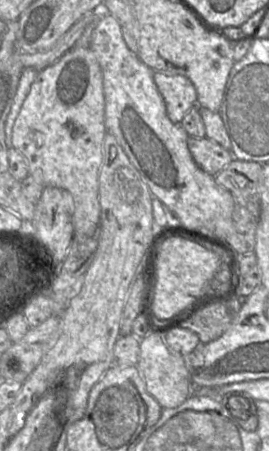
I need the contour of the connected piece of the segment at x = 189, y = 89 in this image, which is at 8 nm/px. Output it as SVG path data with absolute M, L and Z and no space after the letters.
M155 72L153 78L164 99L169 119L173 123L180 123L185 114L197 104L197 92L193 83L183 75L171 75L162 72Z

